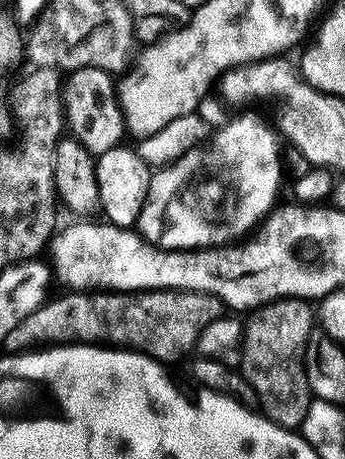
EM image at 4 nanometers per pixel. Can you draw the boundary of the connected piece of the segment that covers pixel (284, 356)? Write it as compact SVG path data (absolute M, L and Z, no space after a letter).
M297 297L272 300L256 309L259 310L252 315L251 322L248 320L245 325L241 372L253 387L262 416L282 429L295 431L300 428L313 400L306 362L307 344L313 328L313 309L306 300Z

